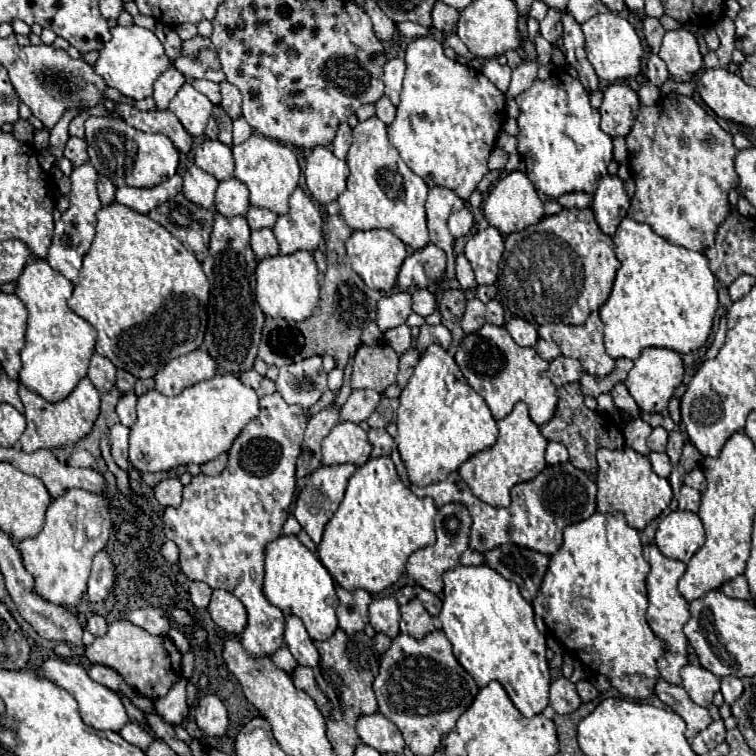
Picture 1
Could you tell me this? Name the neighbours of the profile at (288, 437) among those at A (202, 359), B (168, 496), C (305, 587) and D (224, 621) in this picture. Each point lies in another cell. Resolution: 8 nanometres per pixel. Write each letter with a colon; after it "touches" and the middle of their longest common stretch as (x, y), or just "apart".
A: apart
B: touches (181, 500)
C: touches (263, 580)
D: touches (241, 603)

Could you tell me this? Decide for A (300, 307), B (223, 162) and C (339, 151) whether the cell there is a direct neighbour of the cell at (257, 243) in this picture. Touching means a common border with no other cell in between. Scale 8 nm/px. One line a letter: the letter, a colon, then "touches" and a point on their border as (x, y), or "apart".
A: touches (268, 256)
B: apart
C: apart

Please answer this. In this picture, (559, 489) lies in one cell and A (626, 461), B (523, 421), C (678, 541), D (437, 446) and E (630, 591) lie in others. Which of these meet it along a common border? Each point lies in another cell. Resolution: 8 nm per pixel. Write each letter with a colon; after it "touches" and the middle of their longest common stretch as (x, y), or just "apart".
A: touches (596, 494)
B: touches (510, 489)
C: apart
D: touches (434, 482)
E: touches (568, 525)

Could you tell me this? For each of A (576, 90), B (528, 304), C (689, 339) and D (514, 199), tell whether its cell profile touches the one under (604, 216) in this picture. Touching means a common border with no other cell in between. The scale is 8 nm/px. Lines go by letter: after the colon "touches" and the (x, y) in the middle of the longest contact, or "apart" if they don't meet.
A: touches (598, 181)
B: touches (598, 223)
C: touches (617, 226)
D: apart

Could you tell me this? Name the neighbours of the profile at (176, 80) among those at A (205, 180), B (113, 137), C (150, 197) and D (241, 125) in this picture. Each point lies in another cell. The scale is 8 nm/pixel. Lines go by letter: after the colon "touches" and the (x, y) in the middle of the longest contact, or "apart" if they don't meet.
A: apart
B: apart
C: apart
D: apart

